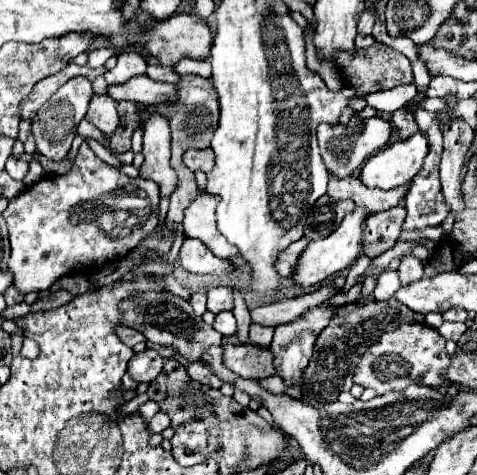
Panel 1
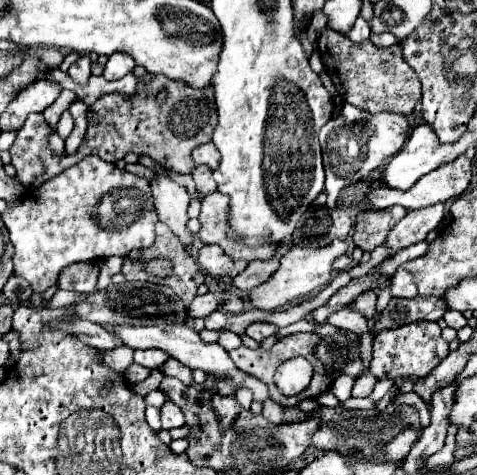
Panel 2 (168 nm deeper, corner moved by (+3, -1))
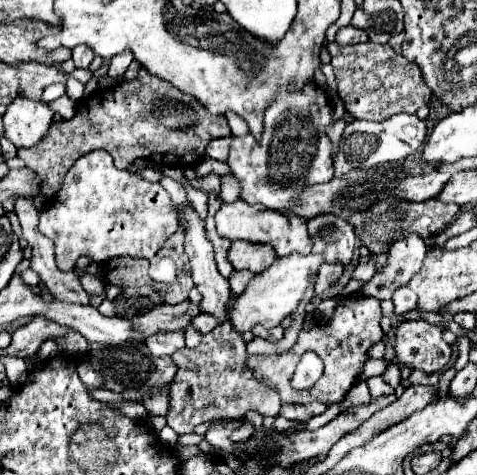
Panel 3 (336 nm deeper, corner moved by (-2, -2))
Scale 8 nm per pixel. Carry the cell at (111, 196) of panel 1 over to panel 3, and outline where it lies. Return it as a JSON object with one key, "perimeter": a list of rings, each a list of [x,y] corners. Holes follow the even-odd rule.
{"perimeter":[[[102,149],[90,151],[74,163],[74,167],[68,171],[56,199],[40,215],[40,225],[38,225],[40,233],[50,237],[56,245],[56,263],[58,263],[60,271],[74,269],[76,259],[82,255],[88,255],[96,263],[102,263],[102,261],[106,261],[110,257],[118,257],[118,255],[152,259],[164,247],[164,241],[172,233],[176,233],[178,227],[180,227],[178,213],[174,211],[174,205],[172,205],[166,189],[160,183],[150,183],[150,181],[142,179],[138,173],[116,169],[110,153],[102,151]]]}

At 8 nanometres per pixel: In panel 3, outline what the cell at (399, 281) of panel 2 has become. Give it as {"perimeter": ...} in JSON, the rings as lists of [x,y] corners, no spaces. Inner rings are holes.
{"perimeter":[[[408,285],[398,289],[392,295],[392,301],[394,301],[394,307],[396,307],[398,315],[406,315],[408,311],[412,311],[416,307],[416,295],[414,295],[414,291],[410,291]]]}

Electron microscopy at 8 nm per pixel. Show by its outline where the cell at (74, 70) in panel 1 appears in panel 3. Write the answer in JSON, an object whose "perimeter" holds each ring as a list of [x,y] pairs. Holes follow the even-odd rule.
{"perimeter":[[[24,97],[14,99],[4,113],[4,137],[18,149],[36,145],[48,131],[54,111],[46,103],[36,103]]]}

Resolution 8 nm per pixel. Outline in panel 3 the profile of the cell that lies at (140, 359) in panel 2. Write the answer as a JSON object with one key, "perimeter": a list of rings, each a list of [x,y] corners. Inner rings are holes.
{"perimeter":[[[162,331],[152,335],[150,339],[146,339],[146,345],[150,349],[150,353],[154,357],[162,357],[162,355],[172,355],[174,351],[182,349],[184,345],[184,331]]]}

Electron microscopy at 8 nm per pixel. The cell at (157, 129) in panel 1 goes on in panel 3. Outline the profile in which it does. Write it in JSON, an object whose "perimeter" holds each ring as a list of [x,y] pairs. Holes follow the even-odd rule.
{"perimeter":[[[182,207],[182,209],[176,209],[178,215],[180,215],[180,223],[182,227],[186,227],[186,255],[190,259],[190,275],[194,279],[194,285],[196,289],[200,291],[202,295],[202,301],[200,301],[200,309],[208,315],[214,315],[218,317],[220,323],[226,321],[228,317],[228,309],[226,305],[230,303],[230,285],[228,285],[228,279],[224,279],[218,269],[216,269],[216,261],[214,261],[214,251],[212,251],[212,245],[210,241],[206,239],[206,229],[204,229],[204,221],[198,217],[198,213],[192,209],[192,207]]]}

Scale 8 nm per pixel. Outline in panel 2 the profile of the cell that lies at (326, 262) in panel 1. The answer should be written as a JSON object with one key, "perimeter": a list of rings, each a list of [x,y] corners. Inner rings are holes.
{"perimeter":[[[335,238],[331,244],[323,246],[323,248],[299,248],[293,246],[283,258],[281,258],[281,266],[279,270],[261,286],[257,286],[255,290],[249,292],[251,302],[255,308],[271,312],[277,306],[283,306],[287,302],[293,302],[297,298],[303,298],[307,294],[311,294],[313,290],[325,286],[331,278],[333,278],[333,262],[341,256],[347,254],[347,240],[345,238]]]}

